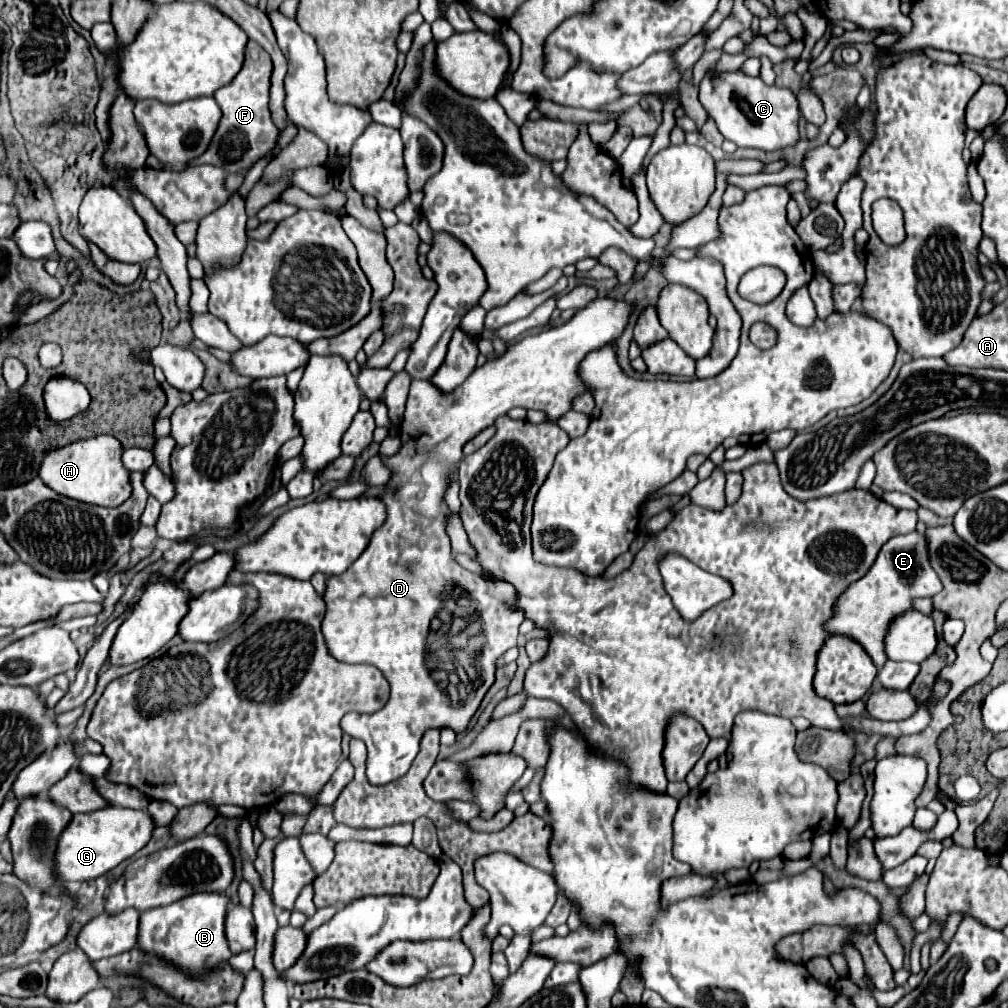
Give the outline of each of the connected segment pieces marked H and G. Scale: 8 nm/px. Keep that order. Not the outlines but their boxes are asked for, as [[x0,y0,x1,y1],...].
[[39,436,131,506],[57,808,155,882]]

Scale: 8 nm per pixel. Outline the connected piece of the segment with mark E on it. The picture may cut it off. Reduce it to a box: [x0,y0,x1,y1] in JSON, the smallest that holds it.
[827,530,943,668]

